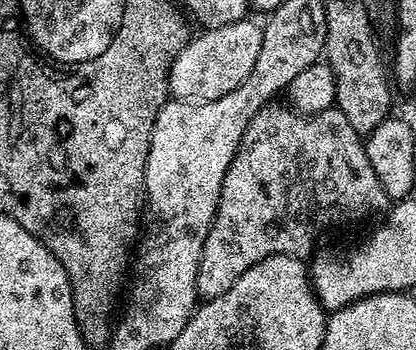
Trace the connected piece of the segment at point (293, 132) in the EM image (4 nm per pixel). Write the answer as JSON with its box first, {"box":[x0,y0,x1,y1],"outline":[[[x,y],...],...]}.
{"box":[196,103,390,300],"outline":[[[279,103],[266,104],[262,110],[258,110],[258,114],[254,114],[250,126],[246,126],[246,134],[242,138],[242,142],[236,151],[236,157],[230,162],[226,178],[222,182],[220,201],[216,207],[216,217],[210,226],[206,242],[202,246],[202,258],[200,259],[198,278],[196,279],[197,297],[204,300],[213,300],[218,298],[218,294],[226,294],[226,290],[230,290],[230,286],[234,286],[234,282],[238,282],[238,278],[242,278],[242,274],[246,274],[246,270],[250,270],[250,266],[262,262],[262,258],[279,255],[301,258],[311,257],[313,255],[312,247],[316,244],[316,235],[319,232],[324,232],[327,228],[344,228],[347,224],[356,224],[359,220],[374,215],[375,212],[381,211],[380,213],[383,213],[389,207],[390,201],[378,182],[378,174],[374,174],[374,166],[370,166],[370,158],[366,158],[364,140],[360,133],[354,130],[354,126],[350,126],[346,114],[342,114],[339,108],[335,106],[321,112],[301,114],[289,107],[287,103]]]}

